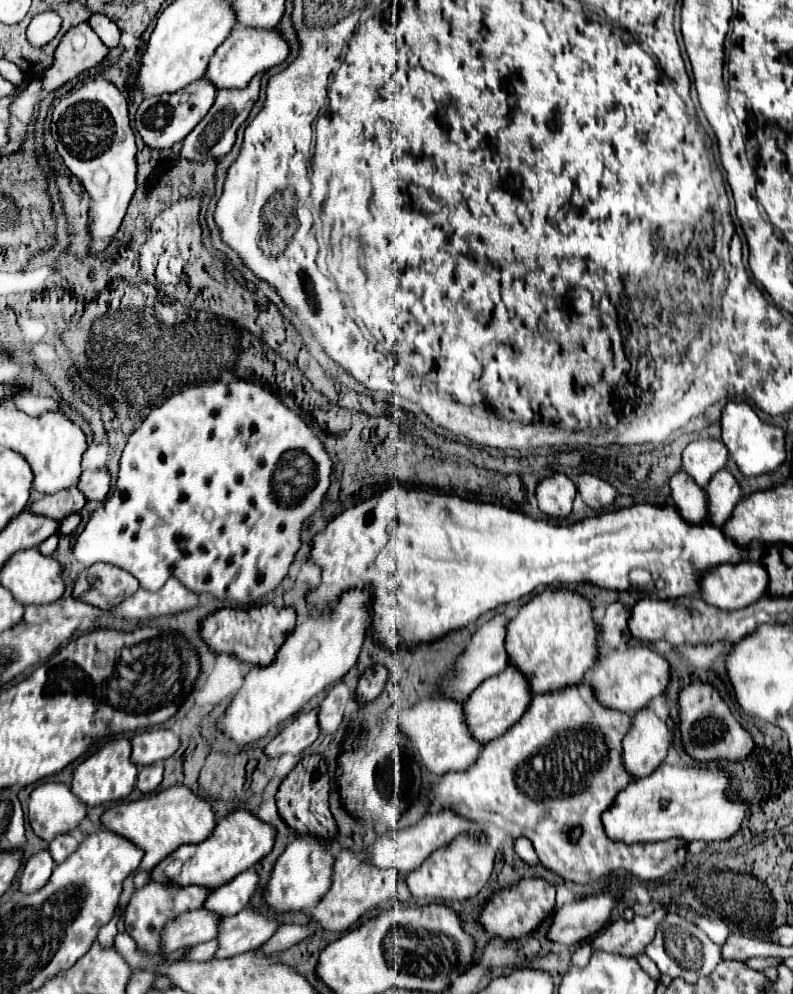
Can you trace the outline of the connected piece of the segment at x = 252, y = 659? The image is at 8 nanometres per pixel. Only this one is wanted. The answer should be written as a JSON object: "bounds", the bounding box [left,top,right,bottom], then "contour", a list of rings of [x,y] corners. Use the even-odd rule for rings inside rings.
{"bounds":[200,603,296,665],"contour":[[[272,603],[262,607],[250,607],[250,609],[218,609],[210,613],[202,621],[200,637],[214,653],[228,653],[234,655],[250,665],[268,665],[274,661],[276,651],[284,643],[286,635],[294,631],[296,615],[290,607],[276,609]]]}

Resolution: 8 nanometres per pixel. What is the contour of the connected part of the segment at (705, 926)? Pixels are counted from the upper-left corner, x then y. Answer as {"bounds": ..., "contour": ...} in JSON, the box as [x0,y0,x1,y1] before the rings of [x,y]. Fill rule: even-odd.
{"bounds":[694,917,730,945],"contour":[[[698,917],[694,923],[696,923],[696,925],[698,925],[698,927],[700,927],[700,929],[704,931],[704,933],[706,933],[706,935],[716,943],[716,945],[722,945],[722,943],[726,941],[728,933],[730,933],[728,925],[726,925],[724,921],[718,921],[718,919]]]}

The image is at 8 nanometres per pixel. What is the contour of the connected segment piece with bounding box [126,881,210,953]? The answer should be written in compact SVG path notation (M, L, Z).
M148 883L142 889L136 889L130 905L126 909L126 931L128 935L138 943L138 947L146 953L158 953L160 951L160 929L166 921L178 917L180 913L200 909L204 899L210 895L204 887L174 887L174 885L162 885L162 883Z

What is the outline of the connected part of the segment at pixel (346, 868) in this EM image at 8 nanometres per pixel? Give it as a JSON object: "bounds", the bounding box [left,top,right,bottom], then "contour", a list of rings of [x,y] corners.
{"bounds":[310,849,410,931],"contour":[[[334,849],[334,867],[332,867],[332,885],[328,889],[328,893],[320,899],[320,903],[316,907],[310,909],[310,915],[312,919],[320,925],[320,929],[326,929],[326,931],[346,931],[348,927],[352,927],[366,911],[374,909],[380,905],[380,901],[390,901],[390,899],[398,899],[398,901],[408,901],[410,899],[410,891],[406,887],[406,881],[402,875],[398,875],[394,869],[378,869],[378,867],[372,867],[370,863],[358,859],[352,851],[348,849]]]}

